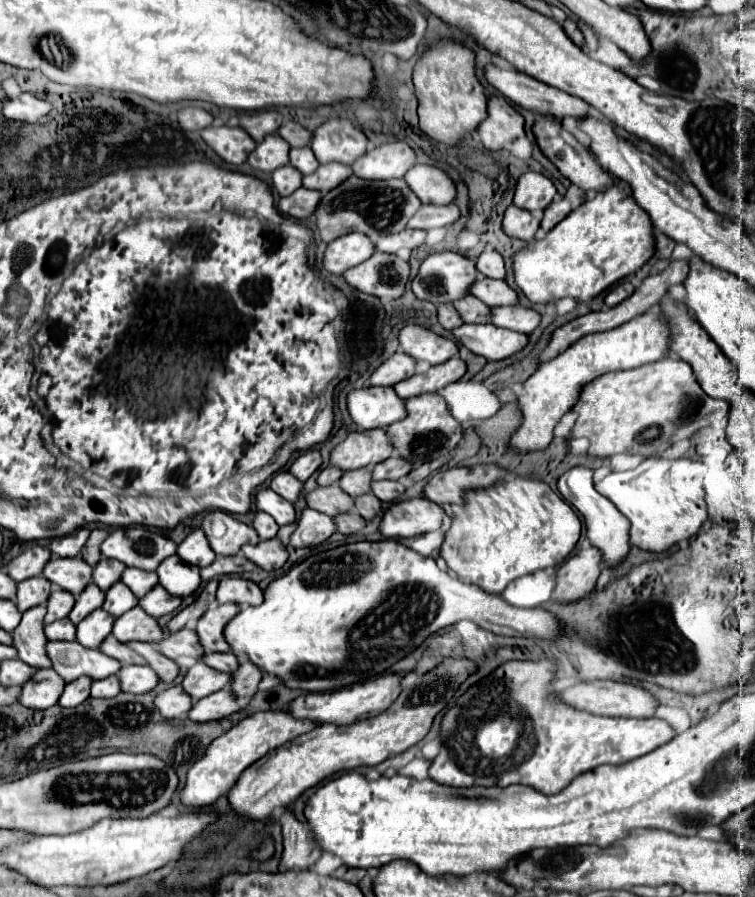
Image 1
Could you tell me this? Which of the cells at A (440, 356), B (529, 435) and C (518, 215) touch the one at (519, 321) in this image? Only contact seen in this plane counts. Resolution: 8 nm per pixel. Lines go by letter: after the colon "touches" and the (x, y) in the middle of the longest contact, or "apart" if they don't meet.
A: apart
B: apart
C: apart

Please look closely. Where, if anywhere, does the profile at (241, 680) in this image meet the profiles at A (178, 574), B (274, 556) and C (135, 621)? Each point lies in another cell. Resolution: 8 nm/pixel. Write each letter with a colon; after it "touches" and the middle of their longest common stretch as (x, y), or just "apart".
A: apart
B: apart
C: apart

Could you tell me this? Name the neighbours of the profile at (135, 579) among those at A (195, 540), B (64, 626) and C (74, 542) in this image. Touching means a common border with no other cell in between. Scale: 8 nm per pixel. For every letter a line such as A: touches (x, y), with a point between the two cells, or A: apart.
A: apart
B: apart
C: apart

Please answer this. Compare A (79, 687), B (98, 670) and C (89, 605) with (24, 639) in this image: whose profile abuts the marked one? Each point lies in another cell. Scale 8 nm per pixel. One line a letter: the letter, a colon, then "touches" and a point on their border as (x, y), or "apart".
A: apart
B: touches (47, 654)
C: apart

